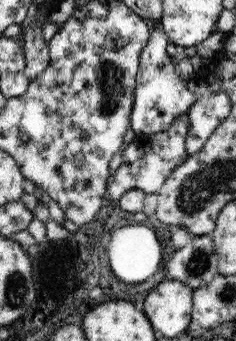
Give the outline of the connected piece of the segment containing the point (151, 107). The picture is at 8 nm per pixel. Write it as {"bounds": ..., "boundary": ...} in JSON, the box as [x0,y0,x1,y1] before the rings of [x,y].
{"bounds":[129,21,196,134],"boundary":[[[158,21],[157,27],[151,30],[148,44],[142,49],[139,58],[134,86],[134,104],[132,104],[129,119],[129,128],[134,131],[134,134],[154,134],[154,132],[167,130],[173,122],[174,116],[184,117],[190,110],[192,102],[196,100],[192,91],[186,88],[186,81],[176,74],[175,62],[166,53],[168,44],[168,35],[164,33],[164,29]]]}

